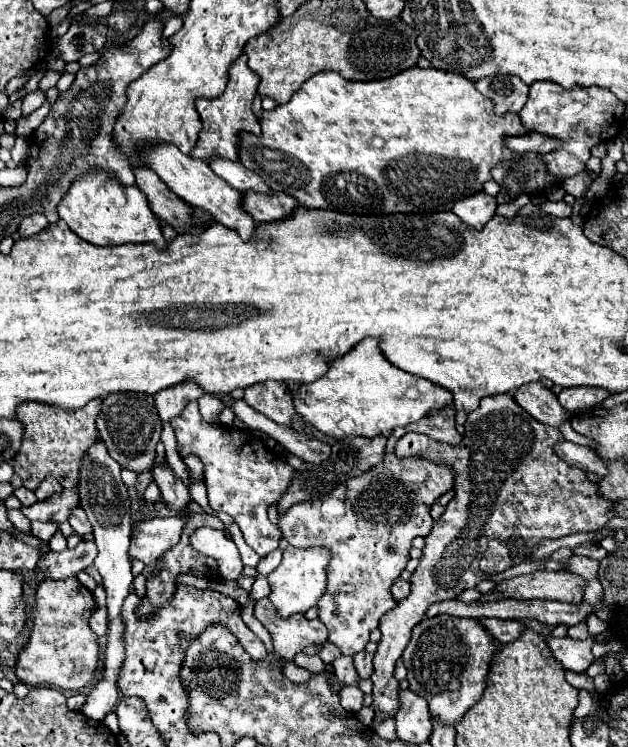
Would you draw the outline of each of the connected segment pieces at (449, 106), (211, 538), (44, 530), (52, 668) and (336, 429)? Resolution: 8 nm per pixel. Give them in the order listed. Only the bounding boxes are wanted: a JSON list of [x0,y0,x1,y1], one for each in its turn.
[[238,67,526,215],[190,527,244,579],[30,521,58,541],[18,577,100,691],[292,337,452,439]]

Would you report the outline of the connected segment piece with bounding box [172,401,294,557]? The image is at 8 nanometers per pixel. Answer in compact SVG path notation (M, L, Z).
M190 401L180 417L172 421L178 441L180 457L198 455L204 463L204 483L208 487L208 501L214 511L228 513L240 527L244 541L260 555L276 551L280 545L280 531L268 521L266 509L278 503L286 487L290 485L294 467L286 463L282 455L272 455L260 437L252 431L242 431L226 425L210 425L198 413L198 401Z

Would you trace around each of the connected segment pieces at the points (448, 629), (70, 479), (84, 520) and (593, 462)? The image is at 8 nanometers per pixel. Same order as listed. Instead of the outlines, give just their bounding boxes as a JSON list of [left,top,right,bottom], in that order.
[[404,615,498,725],[14,401,102,491],[68,507,92,537],[554,441,606,475]]

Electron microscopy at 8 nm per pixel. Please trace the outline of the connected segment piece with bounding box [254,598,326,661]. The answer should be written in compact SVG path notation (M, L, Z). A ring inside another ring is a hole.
M268 598L255 603L254 617L268 629L274 651L272 659L288 659L292 661L300 651L310 645L318 645L326 641L326 627L320 619L308 621L302 613L286 619L278 619L274 613L274 605Z

